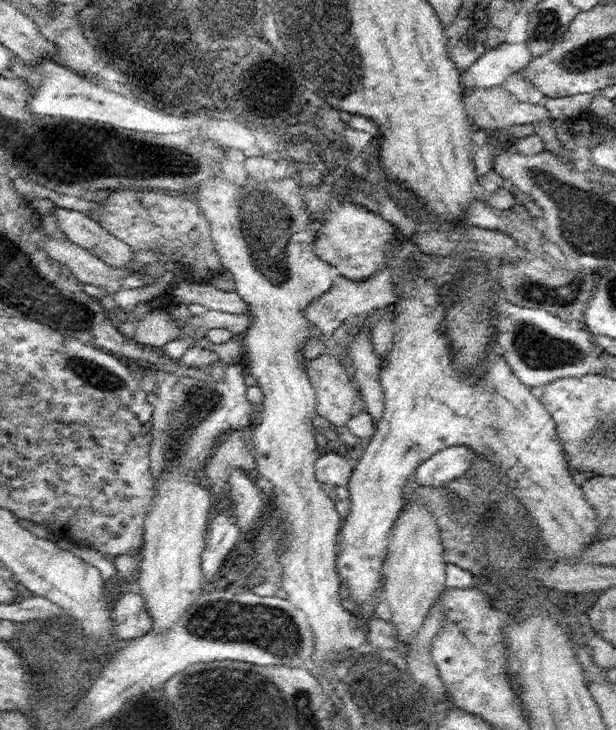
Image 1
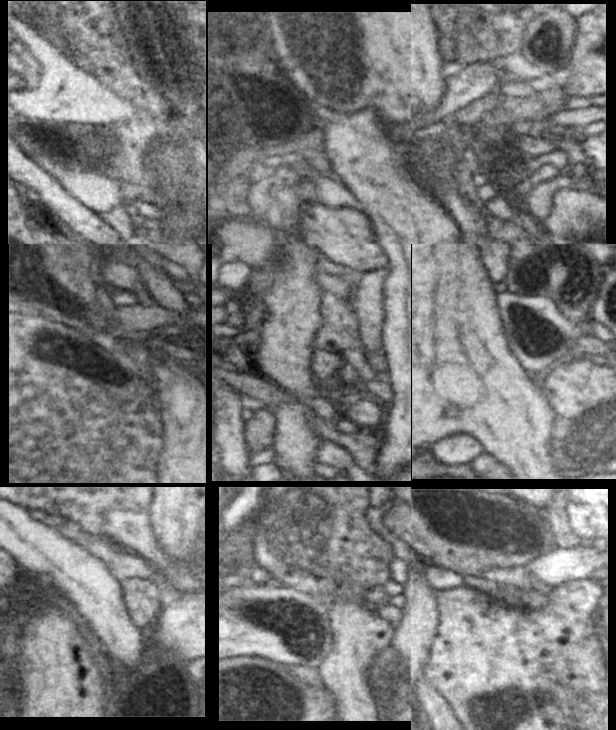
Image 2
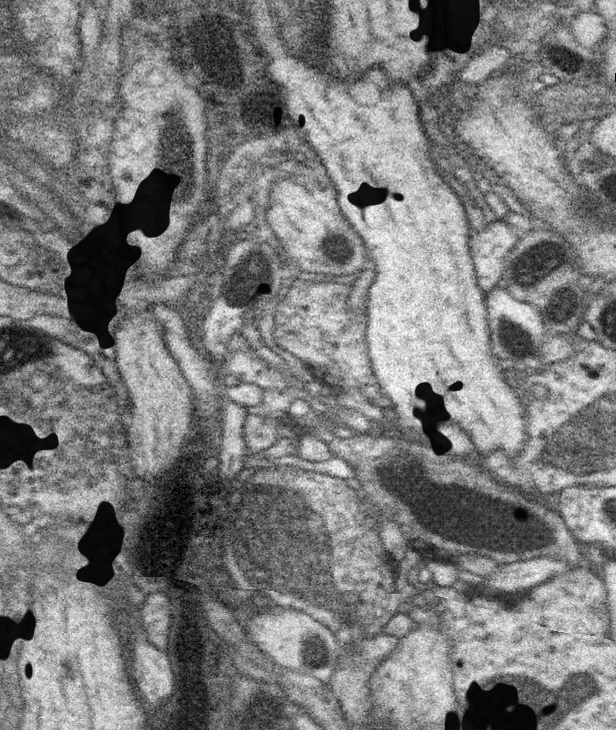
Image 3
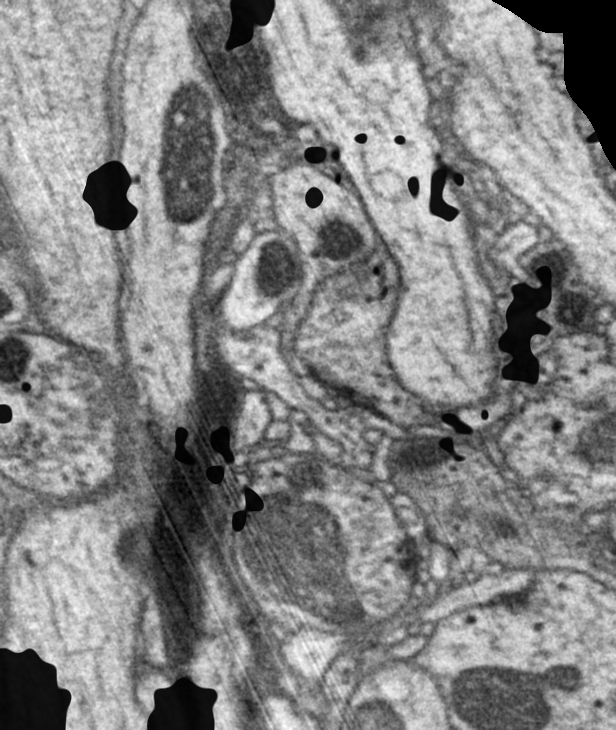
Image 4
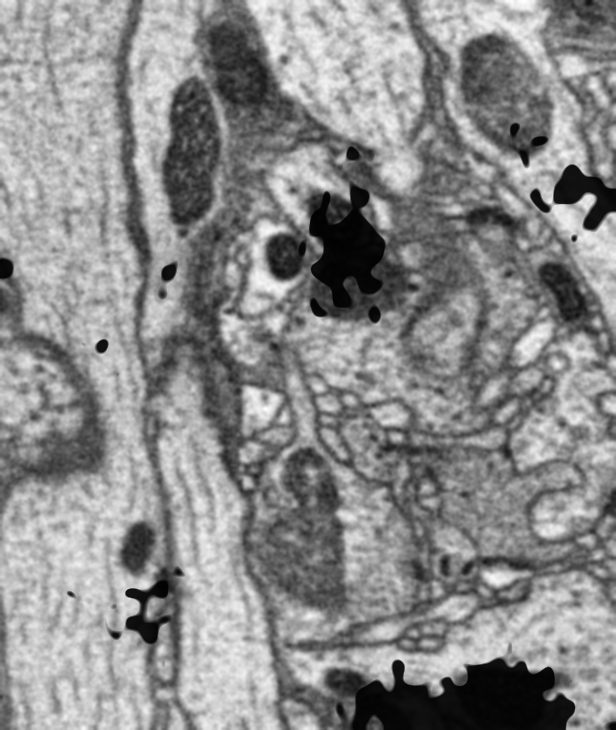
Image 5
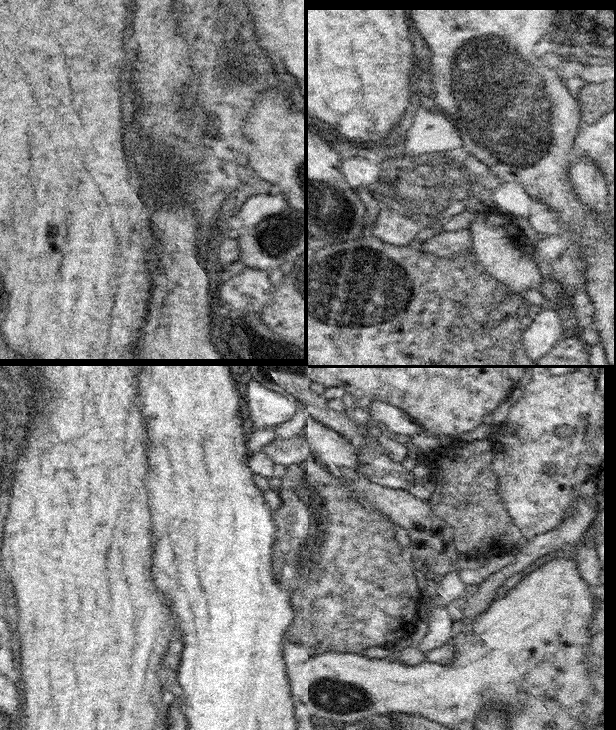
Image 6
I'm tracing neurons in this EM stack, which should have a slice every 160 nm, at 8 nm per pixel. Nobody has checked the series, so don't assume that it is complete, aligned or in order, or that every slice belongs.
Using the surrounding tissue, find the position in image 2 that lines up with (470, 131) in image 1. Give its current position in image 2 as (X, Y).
(460, 134)

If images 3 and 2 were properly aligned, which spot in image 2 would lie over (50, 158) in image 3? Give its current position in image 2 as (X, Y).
(69, 160)

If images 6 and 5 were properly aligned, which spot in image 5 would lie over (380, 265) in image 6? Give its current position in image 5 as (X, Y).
(389, 263)

